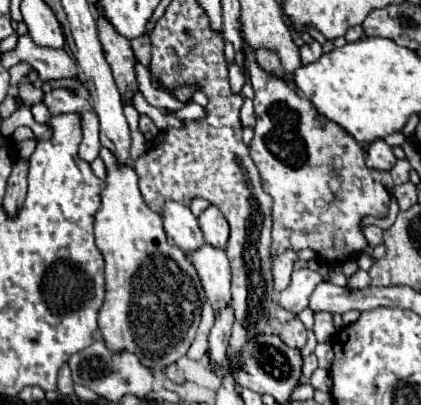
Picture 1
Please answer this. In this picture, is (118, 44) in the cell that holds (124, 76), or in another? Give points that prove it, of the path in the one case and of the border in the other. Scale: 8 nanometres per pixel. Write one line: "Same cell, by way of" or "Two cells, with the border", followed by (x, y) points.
Same cell, by way of (124, 71)

